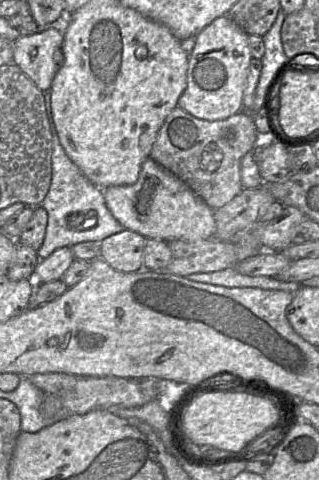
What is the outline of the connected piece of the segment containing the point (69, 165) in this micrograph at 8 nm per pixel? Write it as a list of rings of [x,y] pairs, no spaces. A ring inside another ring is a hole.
[[[51,88],[44,92],[46,100],[46,113],[52,134],[52,180],[47,195],[41,205],[48,213],[48,223],[44,241],[37,251],[39,260],[49,257],[55,250],[62,247],[72,247],[75,244],[94,241],[101,242],[105,238],[123,231],[125,228],[114,218],[106,206],[103,189],[92,184],[80,171],[80,169],[70,160],[62,147],[57,129],[53,120],[51,108]],[[70,218],[81,218],[79,224],[90,227],[73,228],[78,224],[72,224]]]

